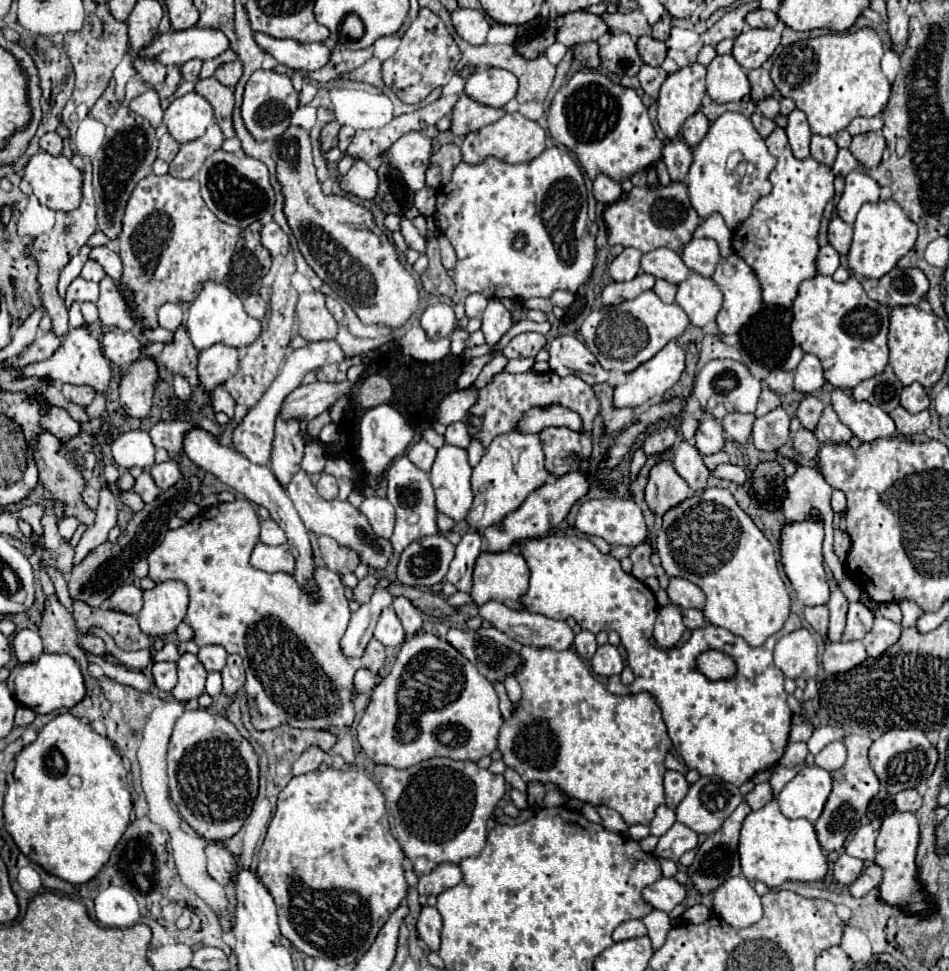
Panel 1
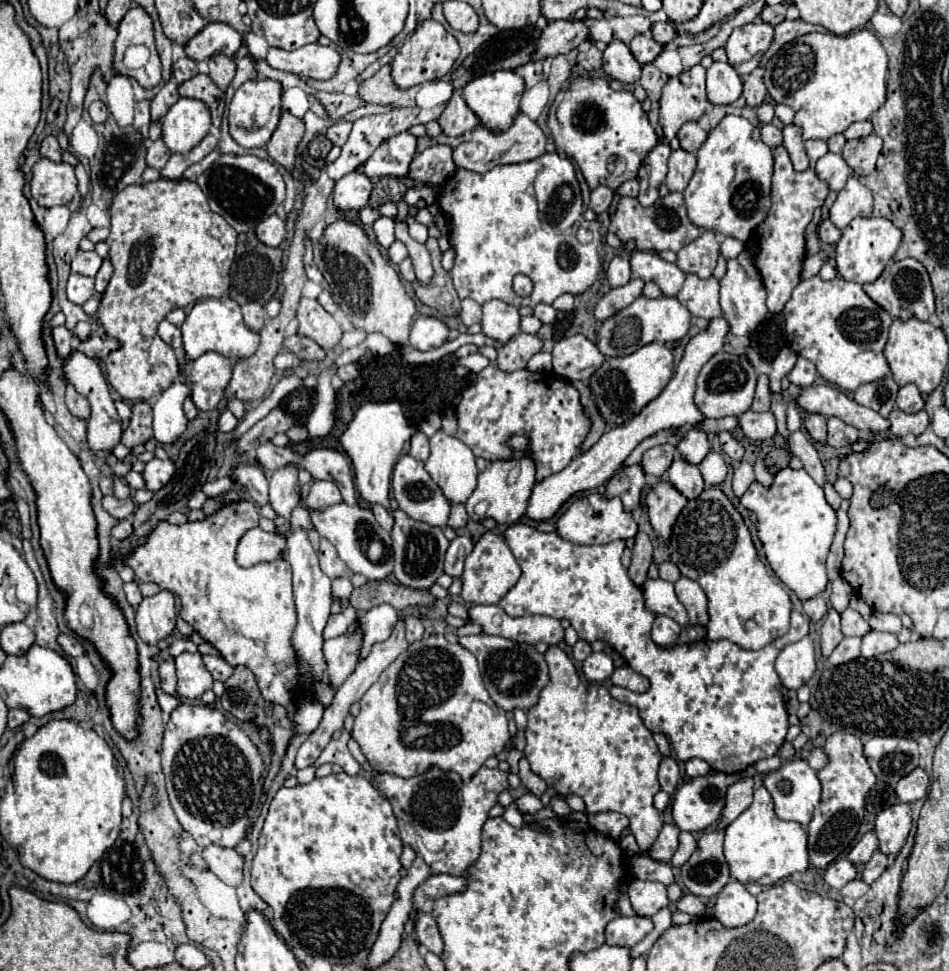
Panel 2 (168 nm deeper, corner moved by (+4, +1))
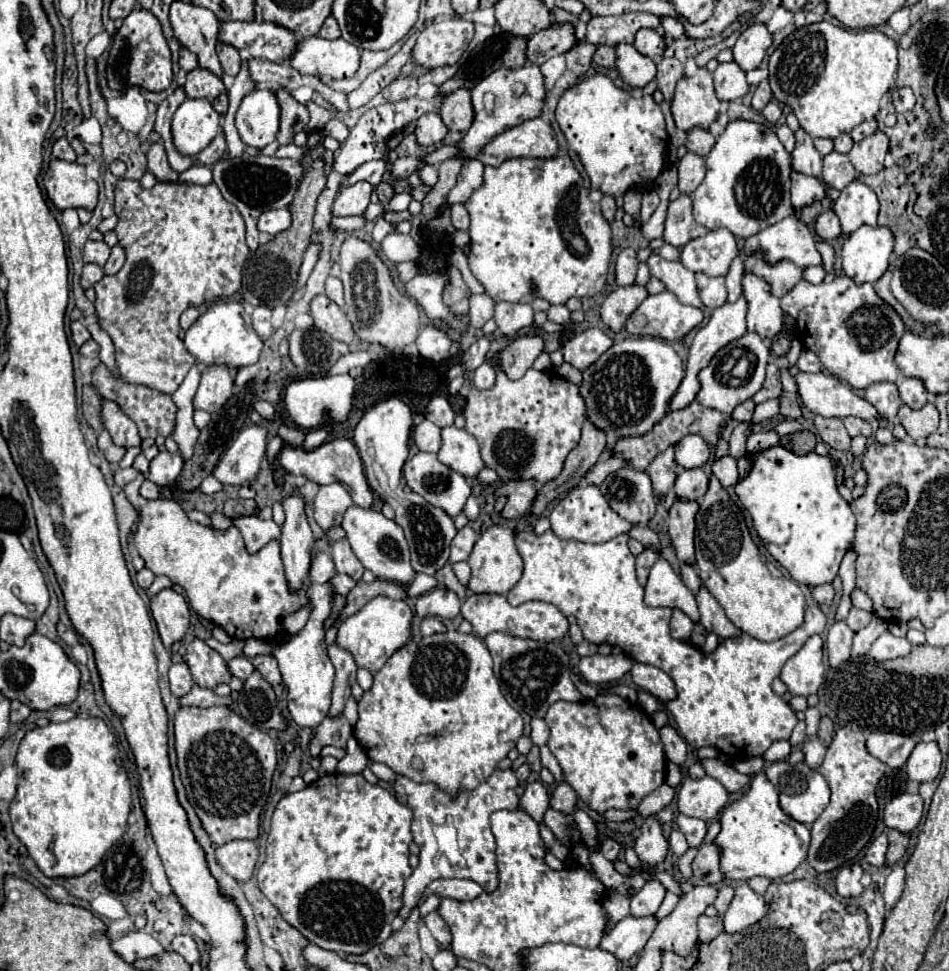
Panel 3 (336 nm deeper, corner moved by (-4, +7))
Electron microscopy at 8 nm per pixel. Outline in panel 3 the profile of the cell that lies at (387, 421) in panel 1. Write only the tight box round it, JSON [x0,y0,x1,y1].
[353,397,457,575]

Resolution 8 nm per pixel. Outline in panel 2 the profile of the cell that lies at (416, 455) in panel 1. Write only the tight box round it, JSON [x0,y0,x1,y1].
[409,431,429,461]

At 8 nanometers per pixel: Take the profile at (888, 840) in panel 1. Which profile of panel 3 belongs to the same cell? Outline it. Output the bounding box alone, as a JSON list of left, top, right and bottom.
[883,793,923,835]

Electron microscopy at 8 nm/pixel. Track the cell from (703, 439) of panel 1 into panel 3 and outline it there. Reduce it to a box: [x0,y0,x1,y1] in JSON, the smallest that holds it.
[675,435,711,469]

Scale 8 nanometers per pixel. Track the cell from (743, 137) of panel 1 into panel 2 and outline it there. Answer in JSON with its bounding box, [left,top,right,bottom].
[683,115,773,241]

